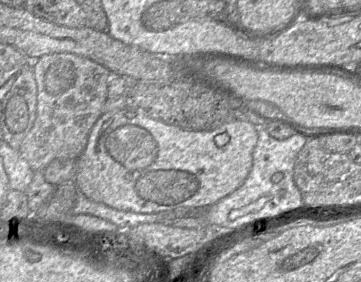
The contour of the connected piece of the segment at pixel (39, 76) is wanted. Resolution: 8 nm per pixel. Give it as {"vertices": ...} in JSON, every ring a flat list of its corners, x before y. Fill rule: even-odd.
{"vertices":[[70,53,48,54,31,62,37,84,37,116,18,150,37,171,55,159,77,159,81,155,91,129,102,115,112,73,88,58]]}

